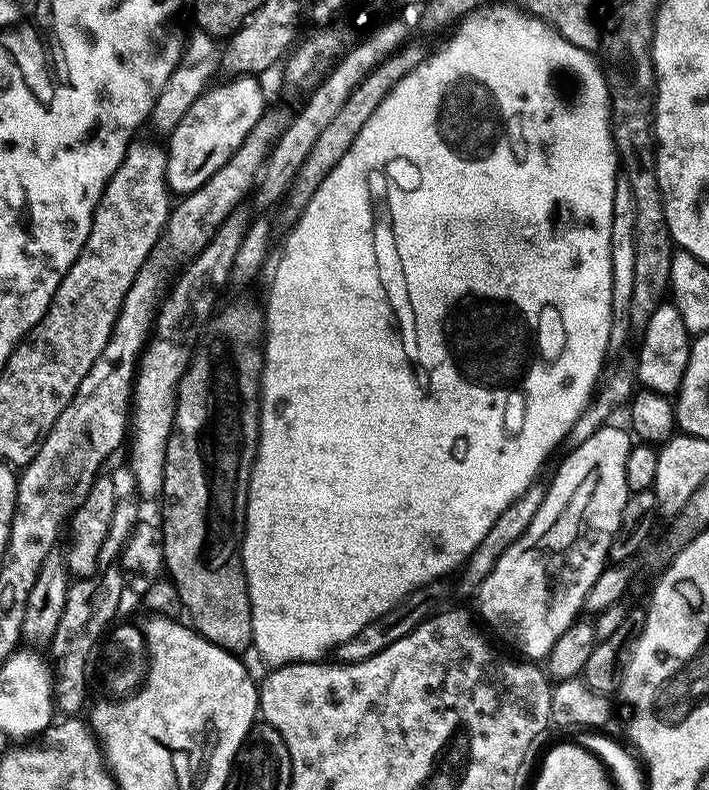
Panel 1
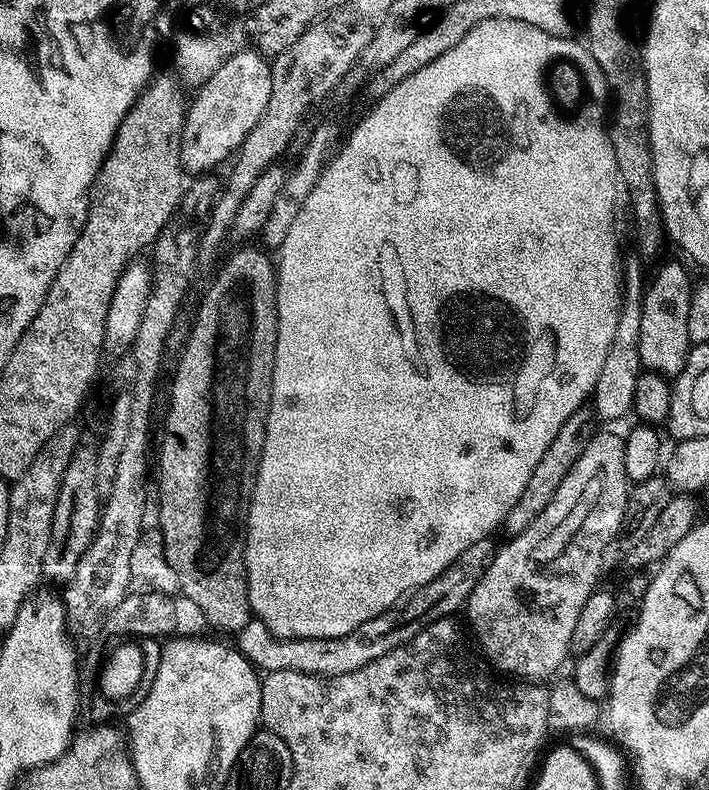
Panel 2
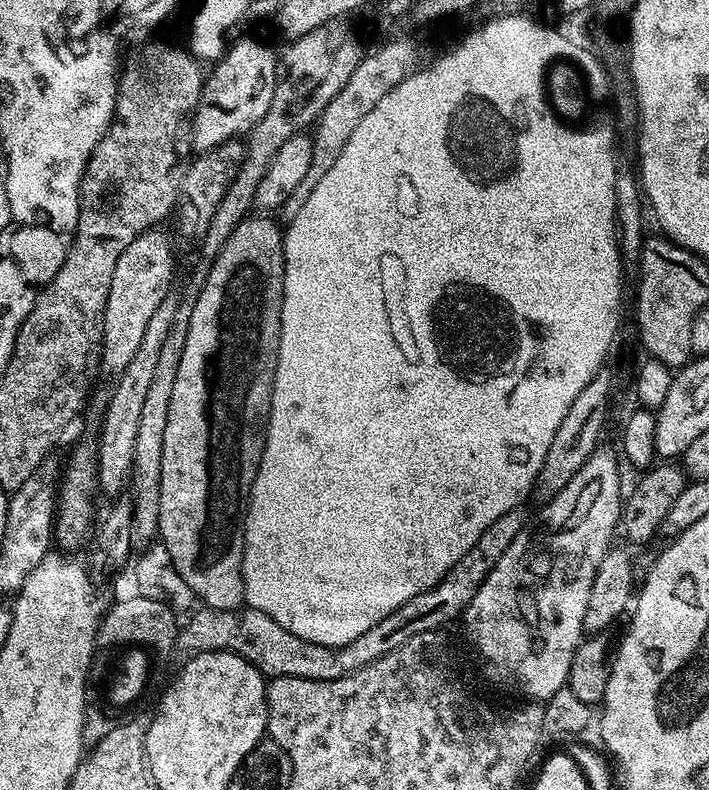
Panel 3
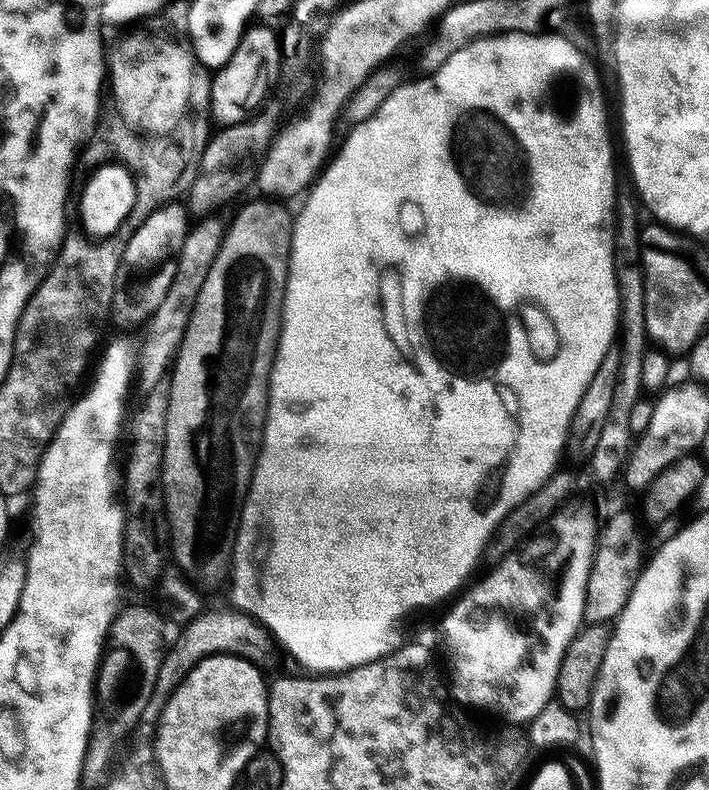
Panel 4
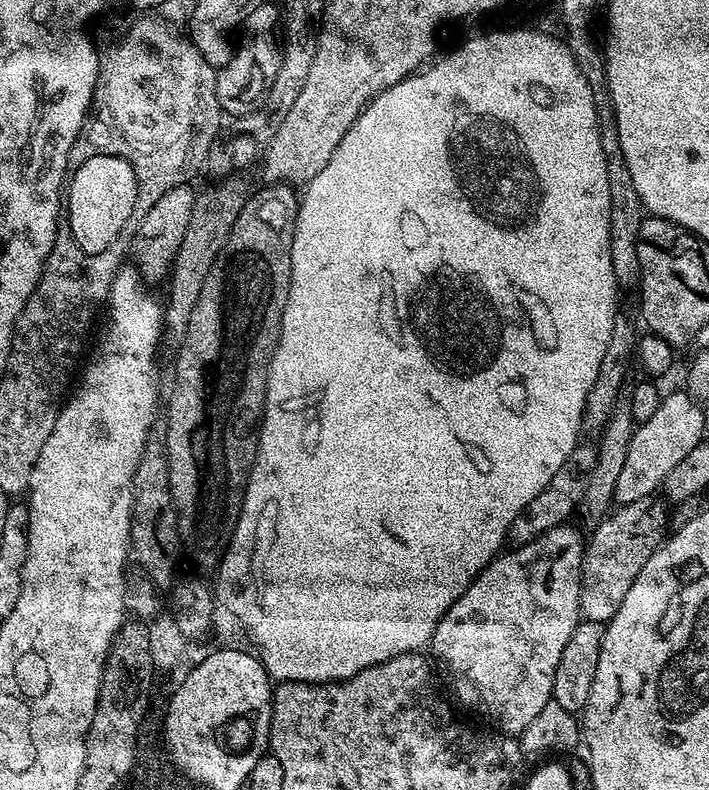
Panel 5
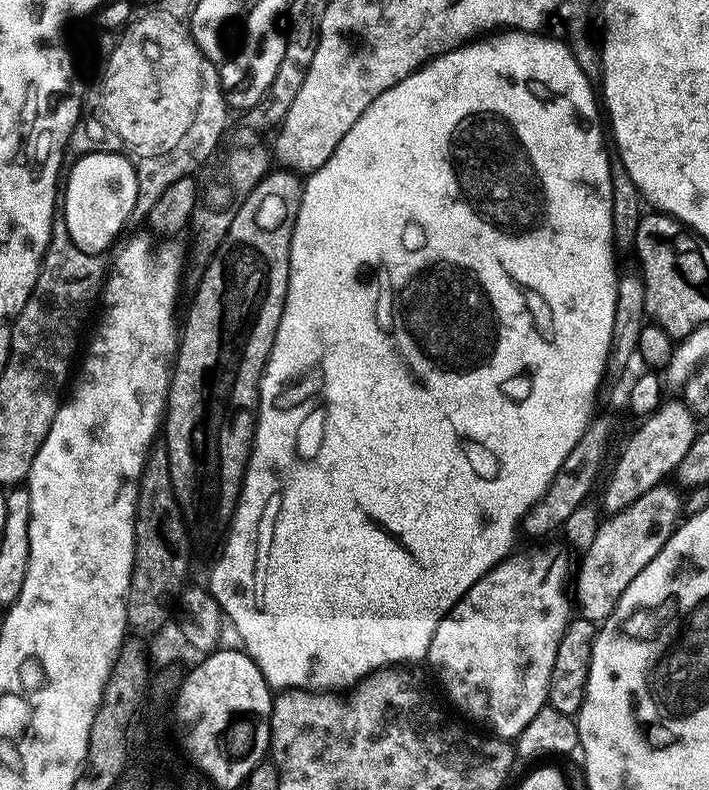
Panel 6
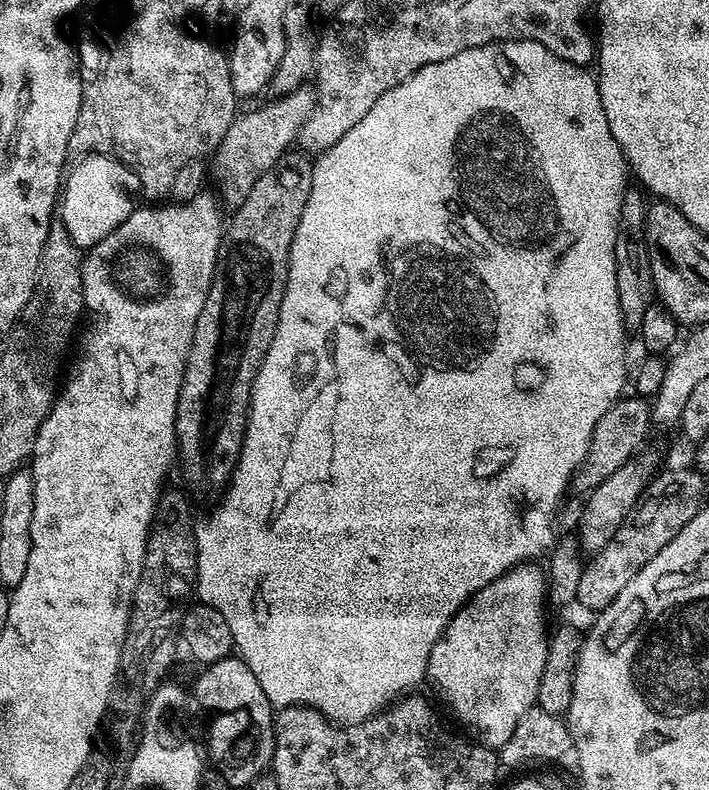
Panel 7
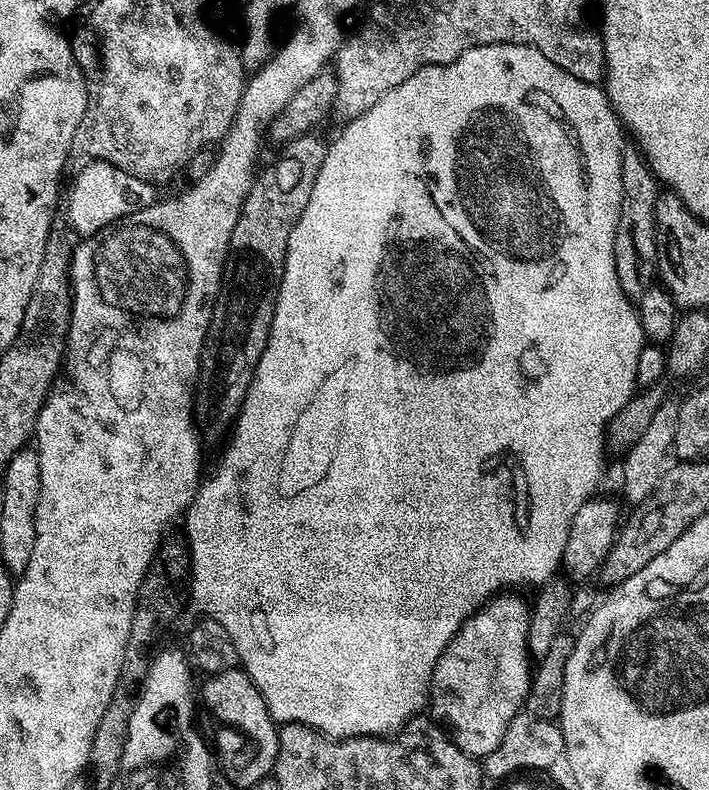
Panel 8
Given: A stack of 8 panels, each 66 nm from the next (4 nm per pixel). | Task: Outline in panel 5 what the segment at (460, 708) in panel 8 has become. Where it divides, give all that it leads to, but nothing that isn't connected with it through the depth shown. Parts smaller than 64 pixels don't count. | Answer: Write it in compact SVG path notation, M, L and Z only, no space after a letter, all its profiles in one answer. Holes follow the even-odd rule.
M568 526L554 528L550 532L544 532L530 540L526 544L521 544L515 550L517 552L505 551L497 555L492 563L468 585L468 589L458 597L454 603L448 607L448 612L439 622L436 623L436 631L432 633L430 649L438 659L444 660L448 667L448 676L452 679L452 688L456 691L456 696L468 708L476 708L481 704L494 719L499 727L508 734L520 734L534 718L538 718L538 713L542 711L542 706L549 704L552 698L552 683L554 682L554 670L558 670L558 658L562 658L562 649L566 642L570 642L570 634L576 629L582 617L580 614L580 573L584 567L584 553L586 551L585 537L580 537L578 533Z

